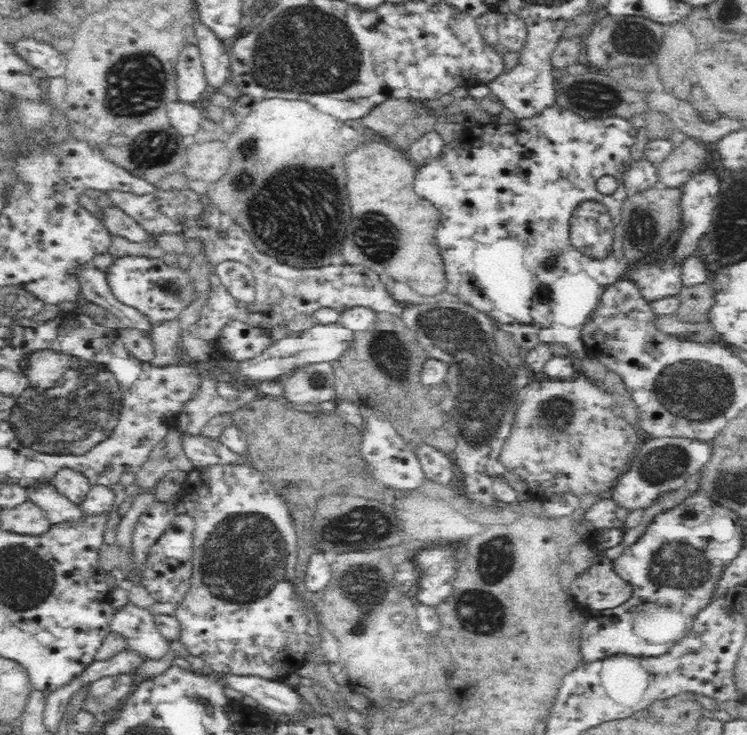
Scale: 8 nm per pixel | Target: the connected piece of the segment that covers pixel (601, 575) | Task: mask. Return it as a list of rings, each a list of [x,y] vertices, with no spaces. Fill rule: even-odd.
[[[601,557],[601,561],[596,560],[588,574],[580,576],[572,584],[576,600],[592,610],[606,610],[624,604],[632,592],[624,590],[626,588],[624,582],[617,580],[612,570],[613,563],[608,558]]]

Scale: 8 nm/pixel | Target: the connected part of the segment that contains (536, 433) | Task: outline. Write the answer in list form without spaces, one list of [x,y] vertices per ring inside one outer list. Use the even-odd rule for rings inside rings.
[[[583,373],[566,381],[544,378],[530,383],[516,394],[516,416],[510,428],[499,461],[510,471],[532,486],[529,494],[542,496],[572,492],[577,496],[599,494],[613,490],[619,479],[629,471],[631,458],[643,439],[635,425],[626,424],[622,418],[612,416],[612,396],[598,386],[590,384]]]

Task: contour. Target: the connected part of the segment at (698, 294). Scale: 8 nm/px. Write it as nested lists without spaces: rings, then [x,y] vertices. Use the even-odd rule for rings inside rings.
[[[709,280],[705,283],[687,285],[678,295],[682,301],[678,317],[684,321],[708,320],[716,304],[717,290]]]

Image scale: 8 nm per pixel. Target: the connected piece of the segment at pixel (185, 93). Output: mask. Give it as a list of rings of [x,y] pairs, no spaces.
[[[190,45],[188,48],[184,48],[184,50],[180,53],[177,64],[177,73],[177,93],[182,103],[194,105],[196,102],[200,102],[200,100],[204,98],[204,92],[210,92],[207,76],[203,67],[203,60],[198,46],[195,47]]]

